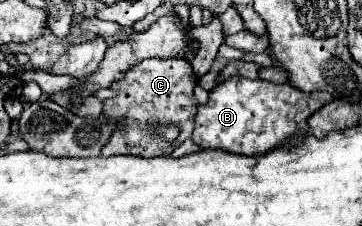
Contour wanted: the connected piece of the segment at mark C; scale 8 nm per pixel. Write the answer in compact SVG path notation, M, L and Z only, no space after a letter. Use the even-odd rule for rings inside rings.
M144 59L128 69L124 77L112 83L110 89L116 91L116 97L104 101L104 115L116 119L116 131L102 149L104 157L112 155L138 155L138 157L160 157L170 155L180 143L184 143L194 131L194 87L198 79L192 71L192 65L186 59ZM176 125L180 135L176 141L164 141L158 135L160 127Z

